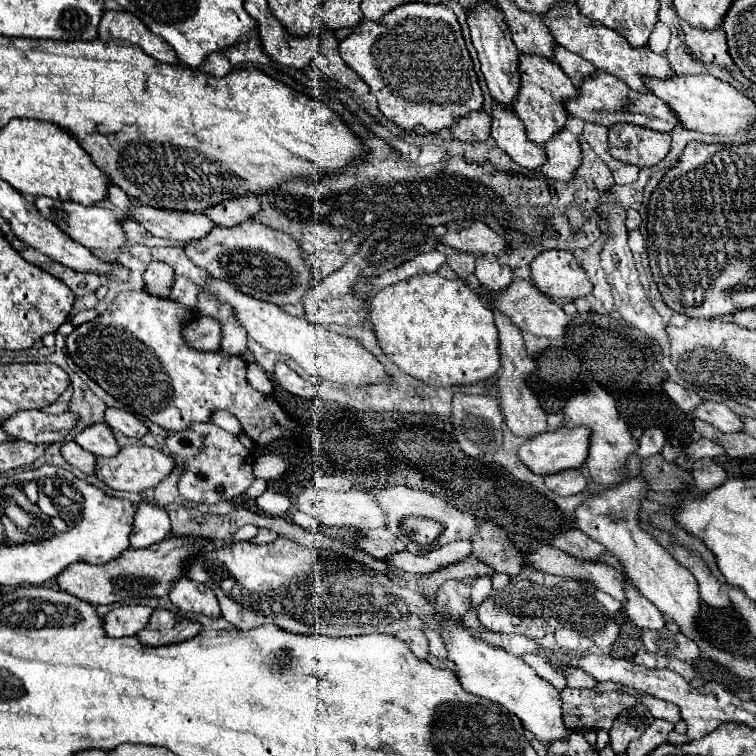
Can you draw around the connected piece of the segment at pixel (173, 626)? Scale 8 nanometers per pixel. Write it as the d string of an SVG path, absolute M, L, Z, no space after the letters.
M156 608L156 610L152 610L150 622L146 624L146 628L142 628L136 634L136 638L144 646L168 646L168 644L184 642L184 640L196 636L198 632L200 632L198 622L192 622L182 616L178 618L176 614L172 614L164 608Z

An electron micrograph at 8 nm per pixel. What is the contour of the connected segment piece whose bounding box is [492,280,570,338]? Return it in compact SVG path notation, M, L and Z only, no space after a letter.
M514 280L502 294L492 298L494 308L508 314L512 318L512 322L526 332L532 332L536 336L544 336L544 338L562 338L564 330L570 322L570 316L566 316L566 312L548 296L544 296L542 292L538 292L538 288L534 284L528 284L528 280Z

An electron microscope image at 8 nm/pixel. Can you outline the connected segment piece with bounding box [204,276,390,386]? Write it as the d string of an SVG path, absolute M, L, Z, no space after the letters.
M208 276L208 286L204 286L204 292L208 296L216 298L218 302L230 306L236 322L260 346L264 346L266 350L278 352L278 354L286 354L288 358L298 362L312 376L320 376L324 380L336 382L336 384L352 384L352 386L390 382L382 364L368 350L364 350L360 346L360 342L356 342L354 338L330 332L318 324L308 324L306 318L290 316L270 302L250 298L250 296L238 292L234 286L230 286L226 280L218 280L214 276Z

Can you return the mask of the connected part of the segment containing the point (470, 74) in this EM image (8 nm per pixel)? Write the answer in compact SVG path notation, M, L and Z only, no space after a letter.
M402 4L376 22L360 20L352 34L340 42L340 56L370 86L382 114L404 130L416 130L416 126L422 124L428 132L442 132L468 112L482 110L482 92L460 24L456 14L444 4Z

